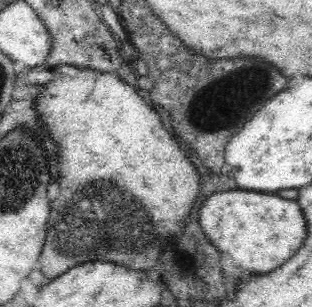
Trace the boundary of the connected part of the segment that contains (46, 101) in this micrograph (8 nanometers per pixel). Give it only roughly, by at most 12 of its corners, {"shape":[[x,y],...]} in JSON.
{"shape":[[117,74],[35,99],[59,197],[37,263],[149,271],[200,190]]}

